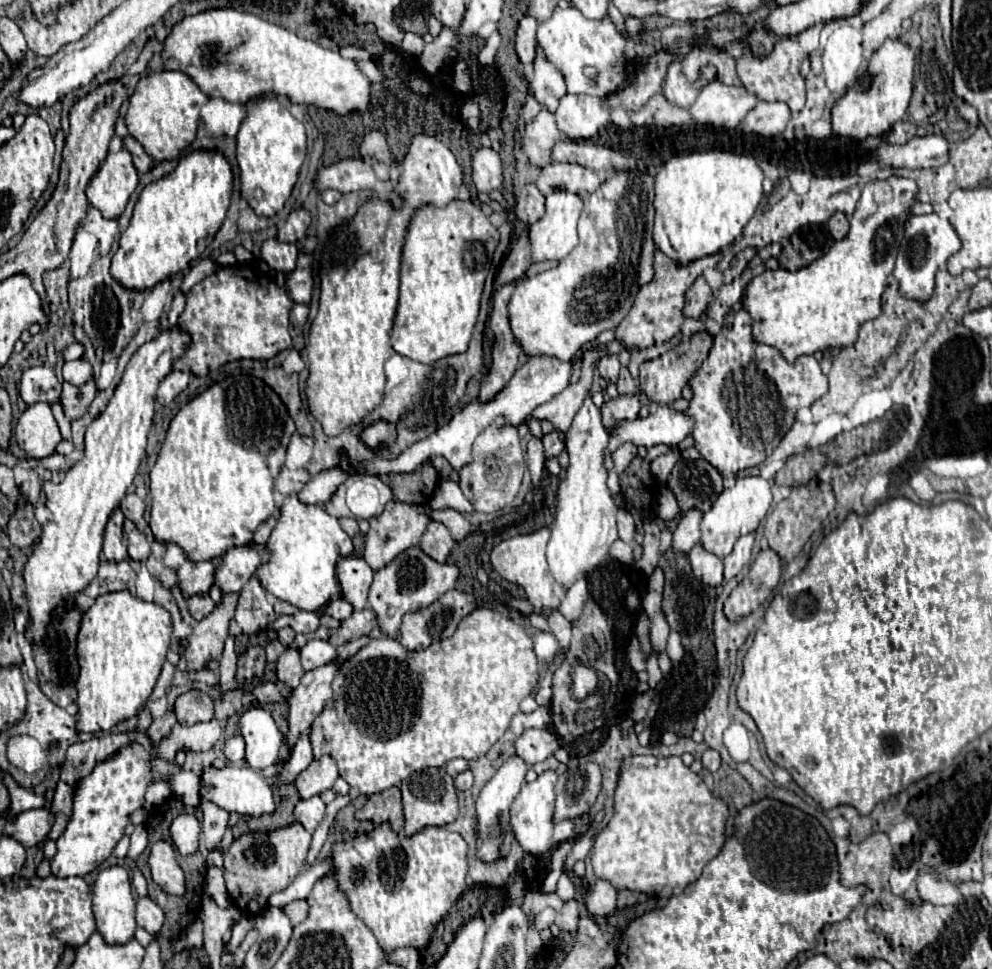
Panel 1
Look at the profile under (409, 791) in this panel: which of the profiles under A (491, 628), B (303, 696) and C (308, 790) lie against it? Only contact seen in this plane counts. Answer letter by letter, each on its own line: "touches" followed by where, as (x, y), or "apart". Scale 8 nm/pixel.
A: touches (419, 770)
B: apart
C: apart

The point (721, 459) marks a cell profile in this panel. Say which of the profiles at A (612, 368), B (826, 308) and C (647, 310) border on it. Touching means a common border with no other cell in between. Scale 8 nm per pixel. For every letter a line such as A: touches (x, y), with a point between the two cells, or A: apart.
A: apart
B: touches (771, 345)
C: apart

